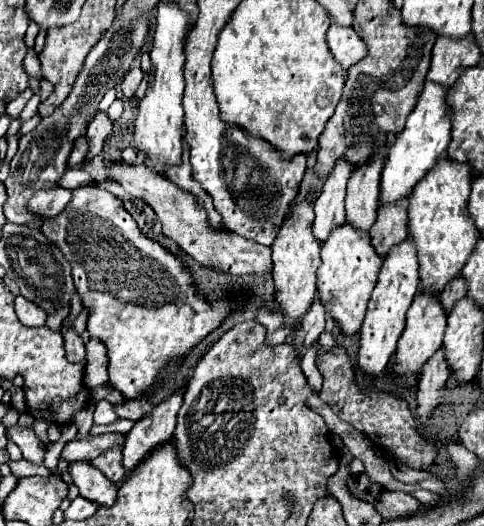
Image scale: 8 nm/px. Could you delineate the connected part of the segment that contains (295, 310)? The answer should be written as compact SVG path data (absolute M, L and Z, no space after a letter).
M312 194L306 196L300 202L290 202L288 206L288 218L284 218L278 236L272 244L272 262L274 262L274 290L276 300L280 308L288 314L288 326L282 328L276 334L268 334L268 344L282 344L290 332L290 326L294 326L298 320L302 320L304 312L308 310L308 304L316 298L316 272L320 268L320 242L316 240L312 232L314 222L314 200Z

